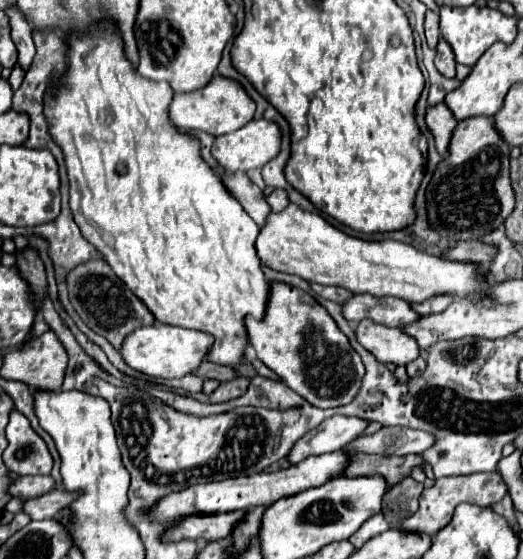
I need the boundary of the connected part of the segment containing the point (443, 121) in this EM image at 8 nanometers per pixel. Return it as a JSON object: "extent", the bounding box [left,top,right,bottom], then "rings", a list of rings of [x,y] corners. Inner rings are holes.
{"extent":[426,102,458,156],"rings":[[[444,102],[436,104],[436,106],[428,106],[426,108],[426,126],[432,132],[434,140],[436,140],[436,150],[440,152],[440,156],[448,154],[448,142],[450,142],[450,134],[454,130],[454,126],[458,124],[456,118],[452,116],[452,112],[448,110],[448,106]]]}

